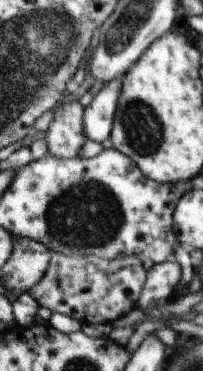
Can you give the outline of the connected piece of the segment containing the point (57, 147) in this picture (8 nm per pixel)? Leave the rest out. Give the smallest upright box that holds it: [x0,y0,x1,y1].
[47,101,87,158]

